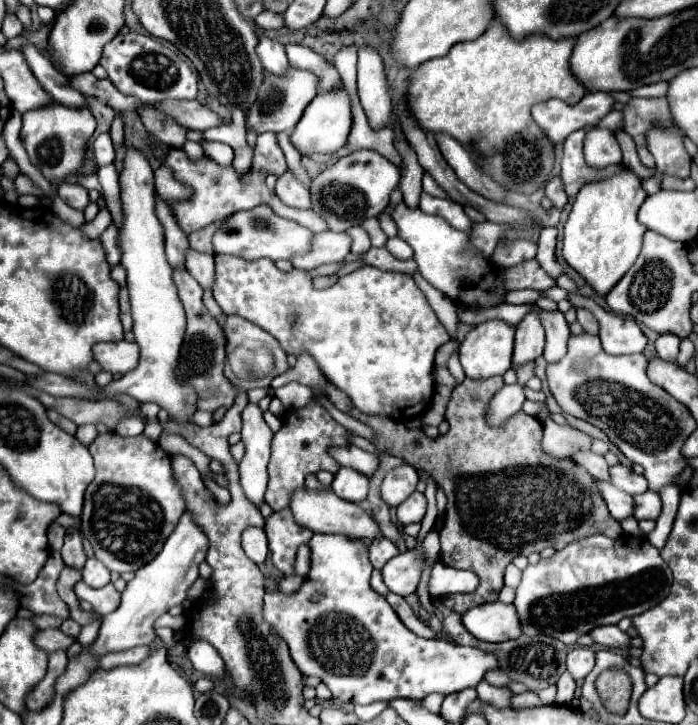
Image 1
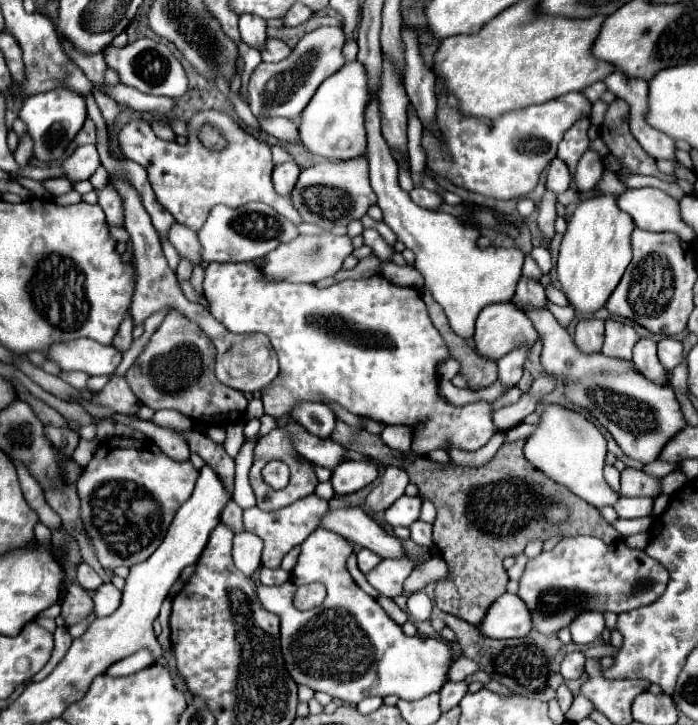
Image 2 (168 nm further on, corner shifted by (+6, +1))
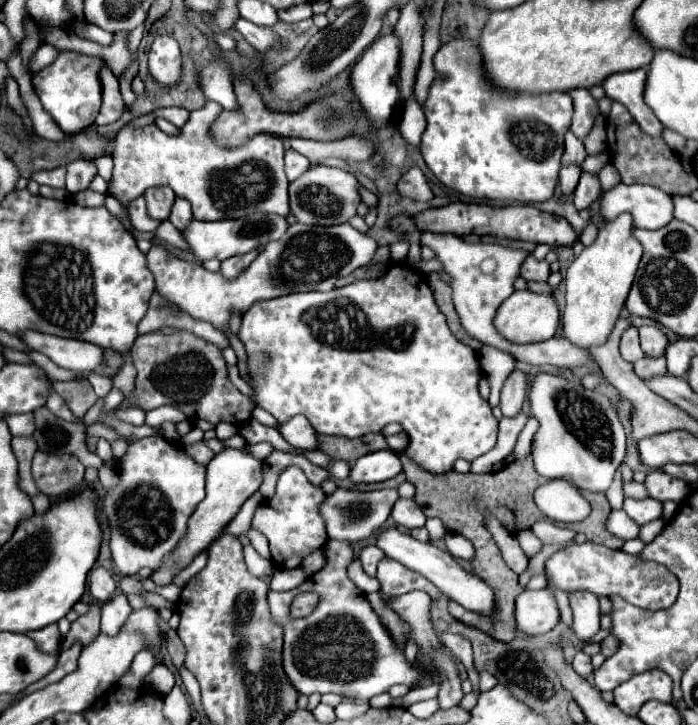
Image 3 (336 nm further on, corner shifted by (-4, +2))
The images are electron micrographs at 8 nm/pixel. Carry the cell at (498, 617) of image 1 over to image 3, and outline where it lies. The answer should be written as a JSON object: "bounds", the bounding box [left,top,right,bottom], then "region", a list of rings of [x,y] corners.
{"bounds":[515,588,559,636],"region":[[[547,588],[521,592],[515,602],[515,618],[519,632],[527,636],[547,634],[559,622],[559,608],[553,592]]]}

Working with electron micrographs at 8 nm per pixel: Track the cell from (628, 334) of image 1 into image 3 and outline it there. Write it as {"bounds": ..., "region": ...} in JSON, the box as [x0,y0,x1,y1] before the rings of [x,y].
{"bounds":[621,326,645,362],"region":[[[631,326],[621,338],[621,354],[627,362],[635,362],[635,360],[641,360],[645,356],[641,346],[639,346],[639,332],[635,326]]]}

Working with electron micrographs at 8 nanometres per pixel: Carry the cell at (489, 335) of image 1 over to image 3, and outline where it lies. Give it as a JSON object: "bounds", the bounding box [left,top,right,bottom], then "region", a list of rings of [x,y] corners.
{"bounds":[495,290,559,344],"region":[[[515,290],[497,310],[495,326],[507,340],[513,340],[517,344],[529,344],[529,342],[541,342],[557,334],[559,330],[559,306],[553,294],[535,294],[529,290]]]}

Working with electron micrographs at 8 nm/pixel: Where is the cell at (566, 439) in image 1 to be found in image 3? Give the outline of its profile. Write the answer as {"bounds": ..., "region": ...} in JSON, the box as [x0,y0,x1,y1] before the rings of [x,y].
{"bounds":[529,374,625,492],"region":[[[537,374],[529,382],[531,416],[539,422],[533,436],[535,470],[545,478],[563,478],[581,490],[605,492],[625,458],[625,430],[611,400],[583,388],[581,382],[555,374]]]}

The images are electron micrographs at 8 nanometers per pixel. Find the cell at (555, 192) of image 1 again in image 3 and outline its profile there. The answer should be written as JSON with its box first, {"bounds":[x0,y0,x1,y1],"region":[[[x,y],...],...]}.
{"bounds":[563,130,587,164],"region":[[[569,130],[565,134],[565,154],[563,154],[563,164],[583,164],[587,152],[585,152],[585,146],[583,142]]]}

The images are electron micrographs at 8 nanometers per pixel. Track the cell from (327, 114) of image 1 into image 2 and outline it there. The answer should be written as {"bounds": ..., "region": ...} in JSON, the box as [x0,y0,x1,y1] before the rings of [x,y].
{"bounds":[299,63,369,159],"region":[[[345,63],[317,93],[313,101],[303,109],[299,119],[299,137],[309,153],[327,157],[327,159],[353,159],[365,155],[365,125],[363,113],[369,101],[367,77],[361,63]]]}

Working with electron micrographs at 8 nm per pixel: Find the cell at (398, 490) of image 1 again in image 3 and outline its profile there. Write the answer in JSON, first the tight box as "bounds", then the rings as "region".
{"bounds":[319,488,399,542],"region":[[[337,488],[333,494],[325,496],[323,504],[319,504],[319,514],[325,520],[327,536],[331,540],[345,540],[345,542],[359,542],[359,540],[369,538],[373,532],[377,532],[385,524],[397,498],[399,498],[397,490],[357,492],[357,490]]]}

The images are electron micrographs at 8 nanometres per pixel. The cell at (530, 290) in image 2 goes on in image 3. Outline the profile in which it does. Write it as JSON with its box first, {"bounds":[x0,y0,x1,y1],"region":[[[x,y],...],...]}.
{"bounds":[521,254,549,282],"region":[[[529,254],[521,266],[521,276],[529,282],[529,280],[539,280],[539,282],[547,282],[549,276],[549,264],[545,260],[535,260],[533,254]]]}

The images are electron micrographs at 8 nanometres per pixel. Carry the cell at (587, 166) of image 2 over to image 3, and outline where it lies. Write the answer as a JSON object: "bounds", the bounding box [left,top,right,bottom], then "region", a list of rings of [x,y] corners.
{"bounds":[573,172,601,210],"region":[[[583,172],[581,180],[573,192],[573,204],[577,210],[585,210],[589,208],[597,198],[601,196],[601,186],[599,186],[599,178],[593,174]]]}

